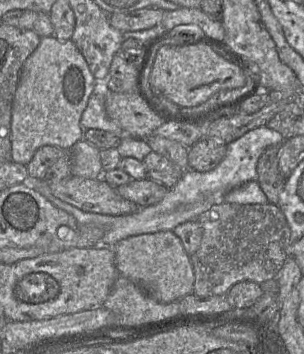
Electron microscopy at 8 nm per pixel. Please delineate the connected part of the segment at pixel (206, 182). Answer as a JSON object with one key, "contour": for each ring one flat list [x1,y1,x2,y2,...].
{"contour":[[267,126,252,129,243,136,227,144,222,161,212,170,200,172,187,169,182,178,171,188,165,197,157,204,139,207,131,214,110,216,84,212,55,197,47,182,32,180,32,189,43,195,55,207,67,212,82,225,93,225,103,230,104,235,100,245,114,246,120,240,141,234,172,231,176,226,187,221,197,220,198,216,209,210,216,203,223,202,224,196,230,190,257,179,257,162,266,148,281,145,284,137]]}

